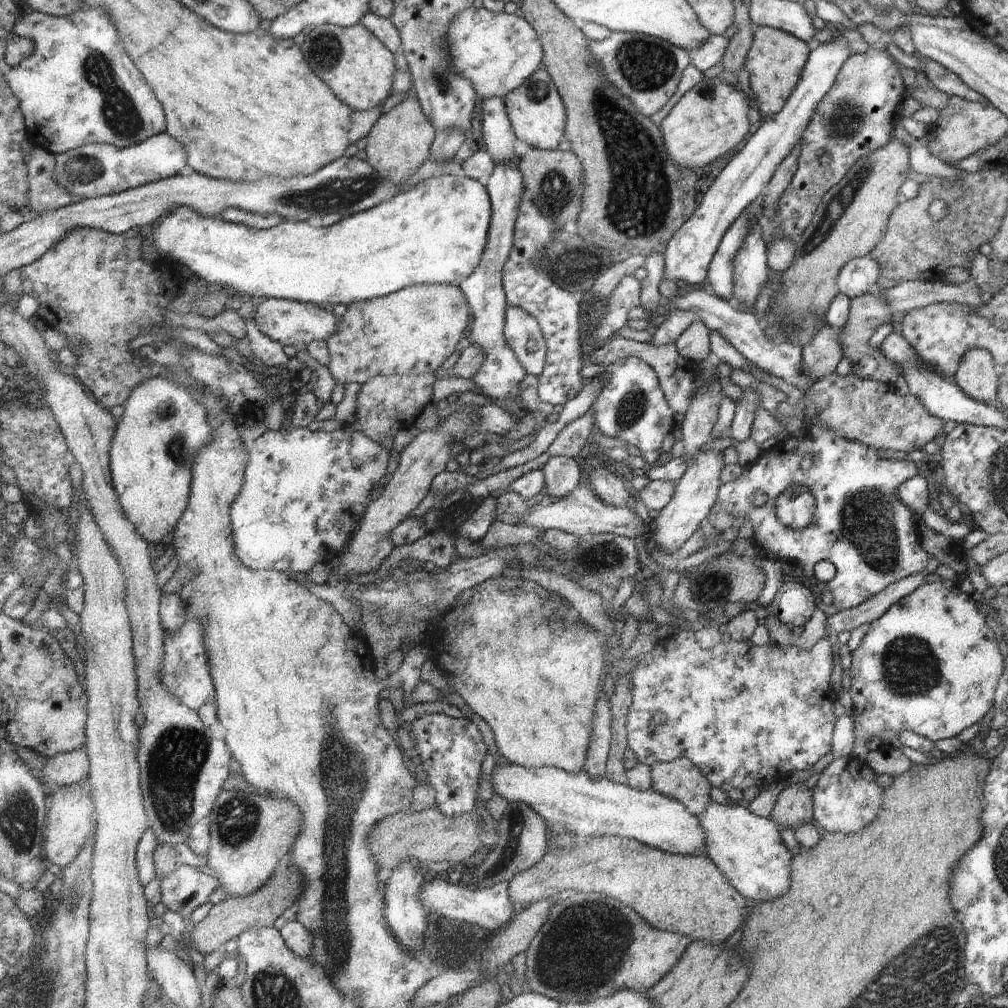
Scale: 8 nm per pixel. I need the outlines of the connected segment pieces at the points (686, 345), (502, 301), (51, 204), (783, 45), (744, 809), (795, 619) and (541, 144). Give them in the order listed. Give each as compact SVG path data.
M697 318L684 336L678 340L677 345L680 352L697 364L706 360L711 352L709 334L710 330L704 321Z
M497 163L496 172L488 184L489 193L493 200L494 216L492 229L489 232L489 244L486 247L484 260L473 275L470 275L460 286L469 298L472 316L475 318L470 342L487 353L488 358L483 367L472 380L478 385L480 394L490 396L493 402L522 401L522 382L528 376L527 368L520 357L510 346L505 332L507 329L507 312L509 302L503 281L505 264L509 261L514 248L514 239L519 217L519 206L526 194L525 174L520 167L512 167Z
M44 147L34 149L28 162L28 178L30 178L29 208L38 214L55 211L76 203L79 198L69 188L61 185L54 177L57 155Z
M753 27L753 43L742 66L748 71L749 91L761 118L770 119L784 108L800 80L810 51L809 44L786 31L774 27Z
M728 801L725 804L709 802L700 821L708 839L706 854L746 899L755 903L766 902L790 890L794 853L784 844L781 832L772 819L755 815L745 803Z
M788 579L769 604L769 614L793 628L804 626L816 607L816 599L809 584Z
M546 67L538 70L524 86L507 94L504 99L517 135L532 147L554 150L560 148L562 140L568 139L569 110L557 82Z

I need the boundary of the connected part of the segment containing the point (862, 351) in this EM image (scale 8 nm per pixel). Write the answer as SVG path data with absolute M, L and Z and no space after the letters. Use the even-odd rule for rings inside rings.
M866 293L865 295L850 299L849 315L845 325L840 329L843 357L848 358L852 364L851 373L861 379L870 379L873 381L882 381L887 385L893 385L901 374L899 367L891 363L889 358L884 356L880 350L874 350L868 345L868 340L885 322L892 323L890 305L882 295Z

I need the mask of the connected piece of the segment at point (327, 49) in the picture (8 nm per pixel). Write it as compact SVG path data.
M317 25L307 35L305 42L303 50L306 50L306 58L310 58L309 65L351 107L359 111L369 111L382 106L390 98L396 78L396 56L366 25Z

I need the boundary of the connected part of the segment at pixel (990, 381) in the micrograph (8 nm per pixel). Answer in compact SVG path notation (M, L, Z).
M972 349L960 359L955 384L972 400L992 405L998 396L999 370L993 356L984 349Z

